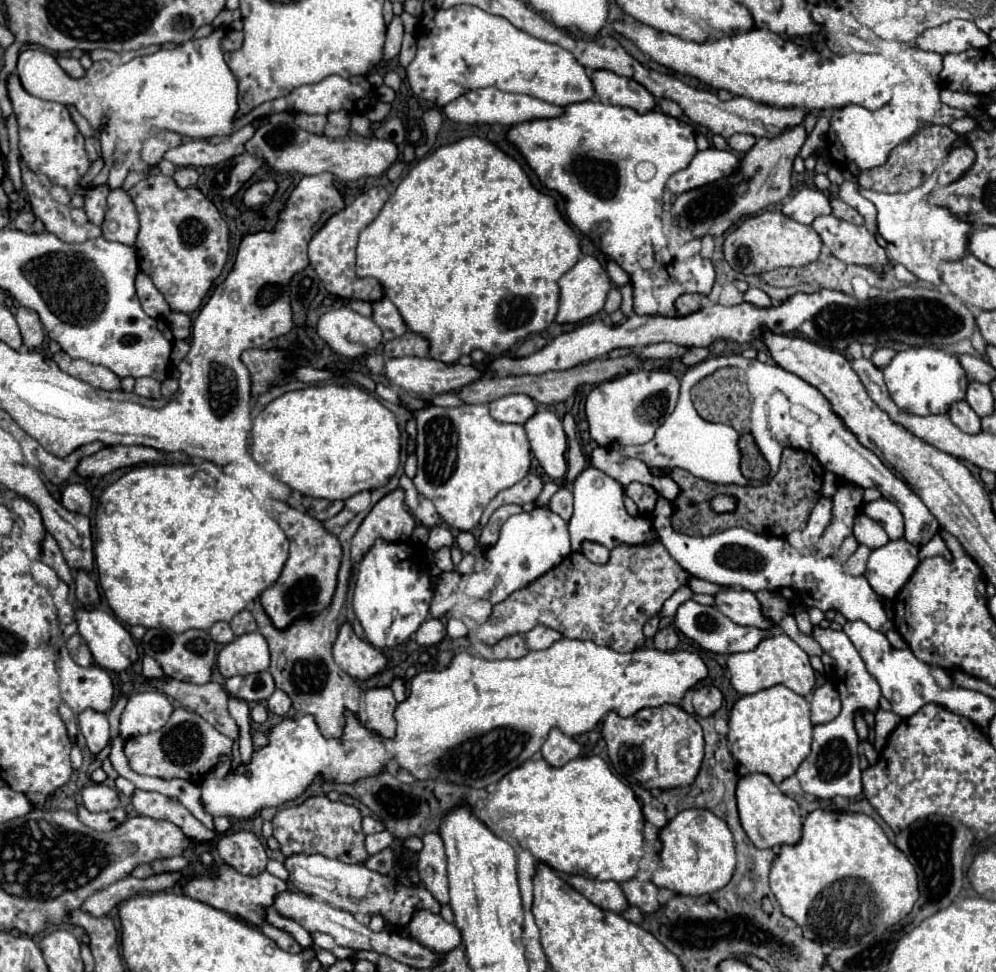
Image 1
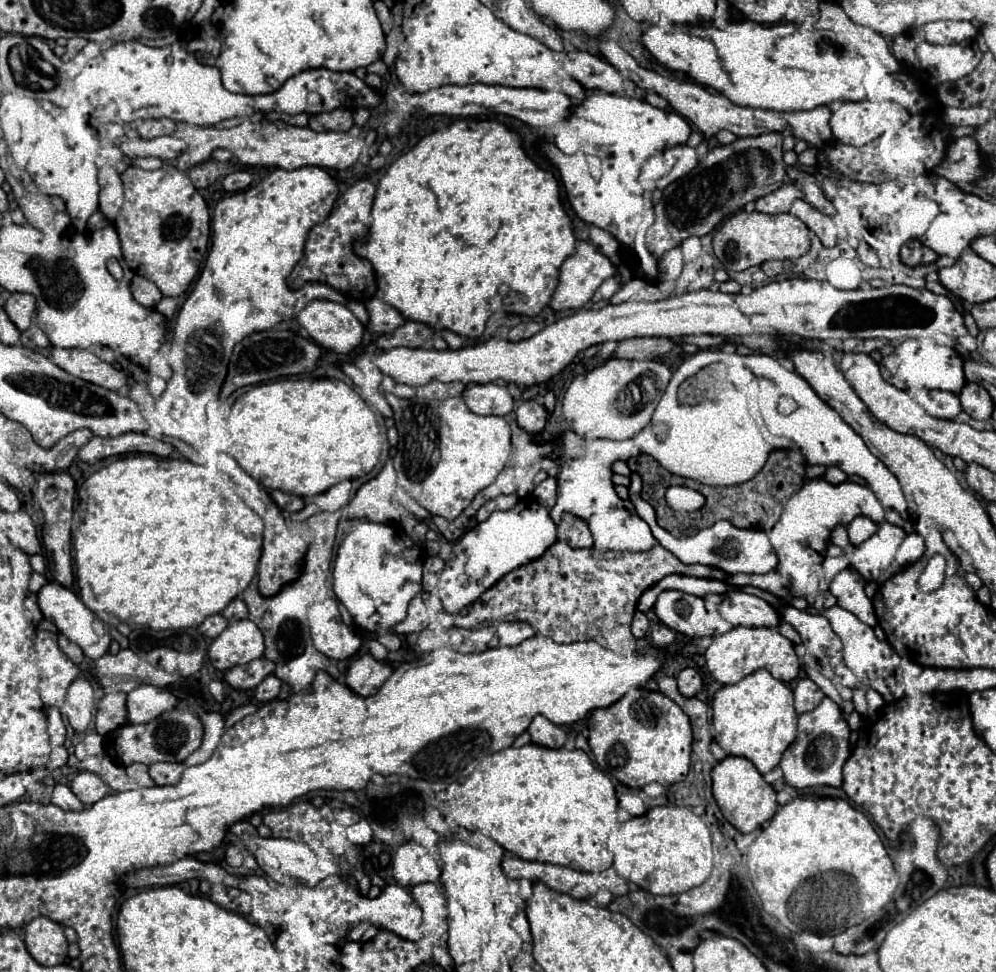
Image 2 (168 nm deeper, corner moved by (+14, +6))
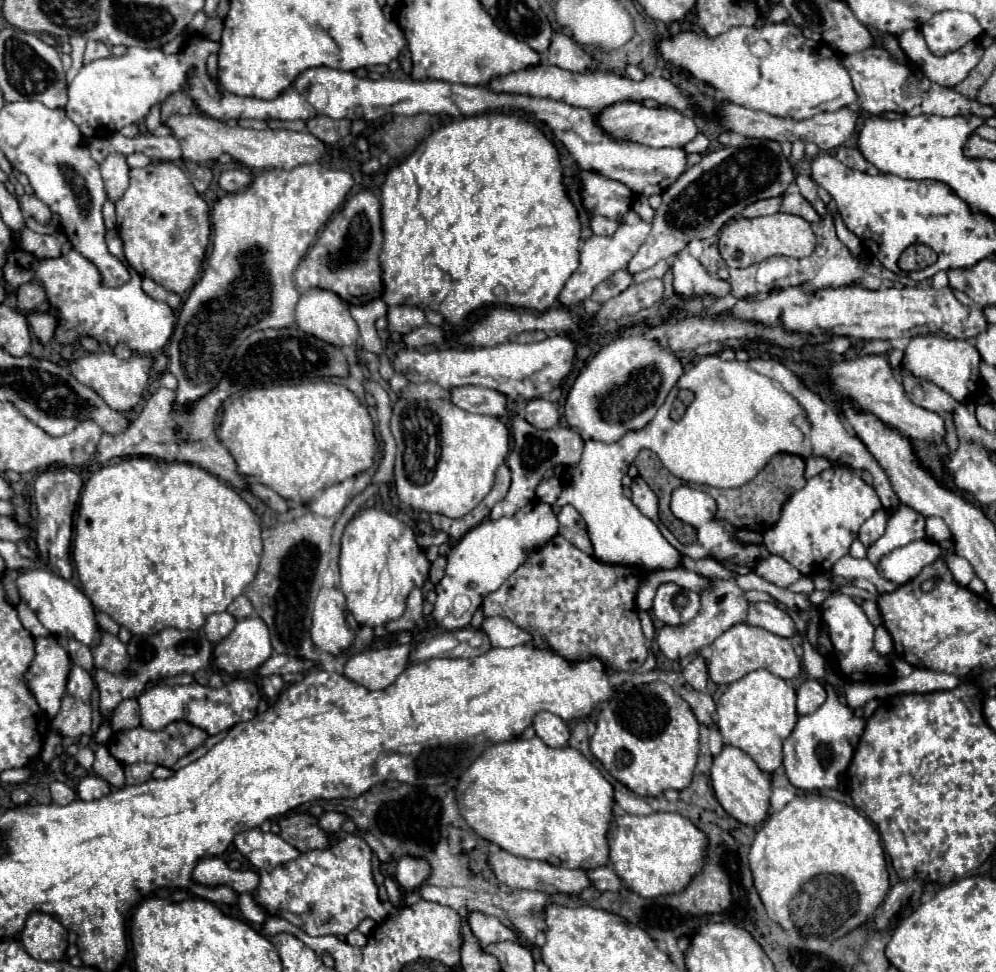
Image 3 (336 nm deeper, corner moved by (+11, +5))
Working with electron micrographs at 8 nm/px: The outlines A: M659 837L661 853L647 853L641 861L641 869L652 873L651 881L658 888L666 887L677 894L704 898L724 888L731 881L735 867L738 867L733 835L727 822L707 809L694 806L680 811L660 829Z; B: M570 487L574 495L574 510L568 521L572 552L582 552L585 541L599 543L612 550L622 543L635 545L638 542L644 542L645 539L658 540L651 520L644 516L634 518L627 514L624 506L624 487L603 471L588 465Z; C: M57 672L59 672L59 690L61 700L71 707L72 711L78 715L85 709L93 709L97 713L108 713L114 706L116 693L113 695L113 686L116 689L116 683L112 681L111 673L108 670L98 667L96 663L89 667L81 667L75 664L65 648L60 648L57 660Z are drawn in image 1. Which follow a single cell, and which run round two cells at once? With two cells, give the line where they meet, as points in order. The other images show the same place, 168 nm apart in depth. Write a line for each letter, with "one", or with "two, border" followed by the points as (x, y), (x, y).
A: one
B: one
C: one

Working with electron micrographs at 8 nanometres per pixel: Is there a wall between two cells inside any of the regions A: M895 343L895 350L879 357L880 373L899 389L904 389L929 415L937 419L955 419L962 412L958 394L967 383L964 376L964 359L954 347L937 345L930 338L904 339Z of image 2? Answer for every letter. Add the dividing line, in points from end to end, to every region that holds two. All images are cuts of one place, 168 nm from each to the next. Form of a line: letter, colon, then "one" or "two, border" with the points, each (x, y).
A: two, border (906, 390), (914, 386), (950, 390), (957, 394)

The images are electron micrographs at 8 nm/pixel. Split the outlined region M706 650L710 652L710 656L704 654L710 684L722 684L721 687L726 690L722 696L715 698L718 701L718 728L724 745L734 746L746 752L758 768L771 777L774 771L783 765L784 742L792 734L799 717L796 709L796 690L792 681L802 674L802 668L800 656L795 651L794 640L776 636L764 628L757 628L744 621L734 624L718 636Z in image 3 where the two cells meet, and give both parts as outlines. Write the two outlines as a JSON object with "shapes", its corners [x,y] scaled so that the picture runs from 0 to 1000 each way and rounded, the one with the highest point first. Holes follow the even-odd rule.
{"shapes":[[[[748,639],[737,642],[724,654],[721,654],[713,665],[709,667],[713,675],[707,673],[713,704],[725,704],[724,707],[735,704],[757,691],[757,689],[771,689],[778,695],[787,700],[796,701],[805,693],[804,678],[798,670],[797,658],[779,654],[767,646],[760,646]]],[[[763,688],[727,706],[726,710],[729,712],[718,719],[721,721],[721,749],[727,766],[749,774],[761,790],[774,799],[786,787],[787,763],[801,743],[798,707],[794,701]]]]}

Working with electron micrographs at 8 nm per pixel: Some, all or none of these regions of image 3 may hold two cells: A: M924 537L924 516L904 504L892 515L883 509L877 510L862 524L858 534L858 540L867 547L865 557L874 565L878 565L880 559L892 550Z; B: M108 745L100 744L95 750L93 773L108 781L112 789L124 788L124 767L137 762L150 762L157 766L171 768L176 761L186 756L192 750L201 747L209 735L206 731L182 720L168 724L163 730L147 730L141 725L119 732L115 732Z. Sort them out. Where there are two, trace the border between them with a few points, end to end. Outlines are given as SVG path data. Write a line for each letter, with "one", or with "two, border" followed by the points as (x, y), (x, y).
A: two, border (889, 515), (881, 536), (867, 547)
B: two, border (108, 745), (106, 749), (124, 766)

